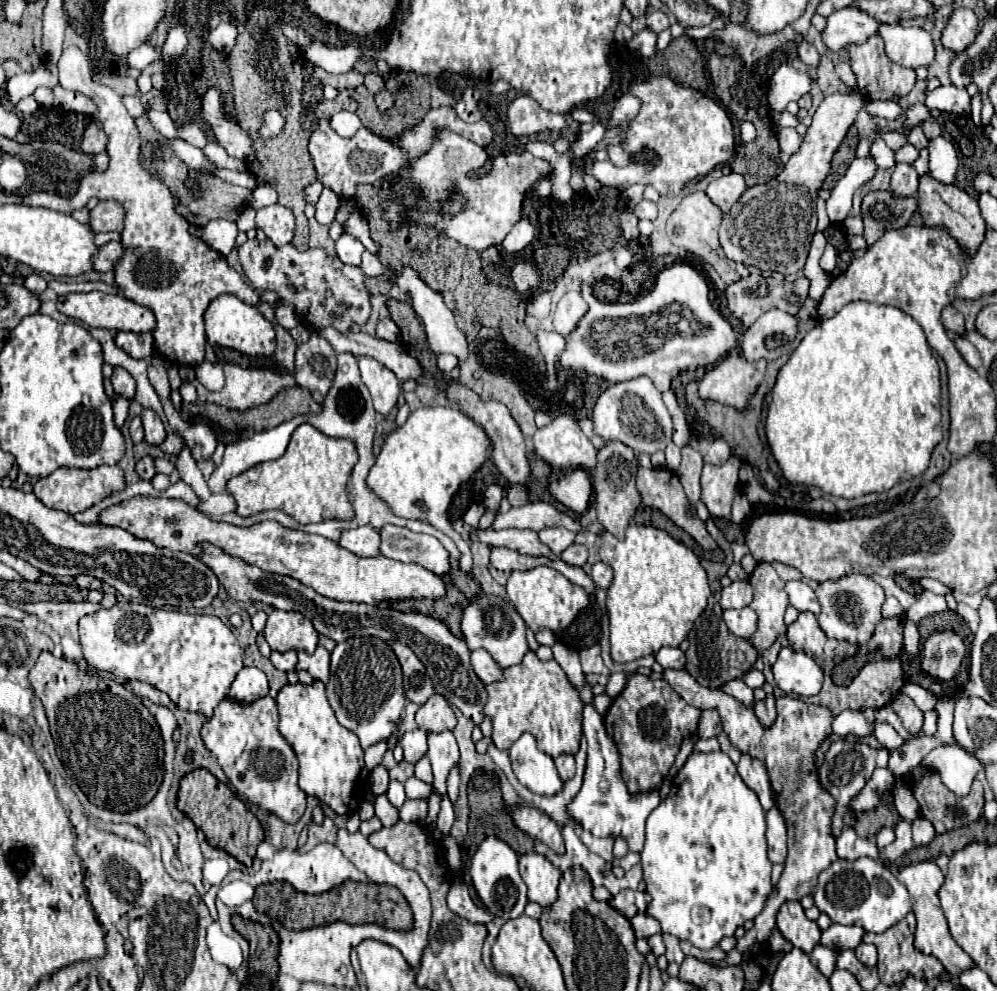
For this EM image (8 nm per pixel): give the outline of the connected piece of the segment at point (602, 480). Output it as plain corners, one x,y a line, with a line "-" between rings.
607,442
597,452
597,466
591,472
597,520
609,534
613,534
619,540
623,540
625,530
631,524
631,520
641,504
641,496
635,486
635,472
637,472
637,454
629,446
625,446
621,442

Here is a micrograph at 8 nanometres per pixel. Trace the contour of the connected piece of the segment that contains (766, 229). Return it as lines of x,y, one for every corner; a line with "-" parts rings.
859,92
827,96
813,114
813,124
803,136
799,150
791,154
783,172
767,184
747,188
729,214
723,216
723,224
719,228
719,242
729,260
781,274
797,274
803,270
817,226
815,208
819,190
831,172
833,154
841,146
863,104
865,98

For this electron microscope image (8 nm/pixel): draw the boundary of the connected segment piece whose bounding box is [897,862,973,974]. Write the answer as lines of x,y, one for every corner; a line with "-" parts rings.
919,862
919,864
909,864
903,866
897,874
897,880
903,882
909,890
911,896
911,904
913,904
913,914
917,918
917,928
915,928
915,948
923,954
931,954
935,956
943,968
951,974
961,974
963,970
973,966
973,960
969,958
969,954
965,954
955,940
949,934
947,928
947,920
943,916
943,910
939,906
939,898
937,898
937,890
943,884
943,872
937,868
935,862

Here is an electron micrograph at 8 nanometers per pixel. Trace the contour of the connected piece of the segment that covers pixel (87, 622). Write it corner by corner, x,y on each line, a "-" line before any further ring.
115,604
113,608
85,616
79,620
79,636
83,646
83,656
91,668
115,674
121,680
147,682
157,690
167,692
167,696
181,710
203,712
211,716
215,706
229,694
237,672
243,668
241,648
233,632
217,616
197,616
185,612
157,610
145,604

